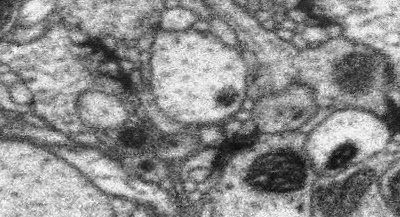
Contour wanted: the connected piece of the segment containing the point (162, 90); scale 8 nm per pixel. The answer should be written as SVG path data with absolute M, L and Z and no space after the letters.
M160 29L151 45L152 93L165 117L180 125L199 128L226 122L242 110L247 98L247 65L239 50L232 49L210 31L164 32Z

